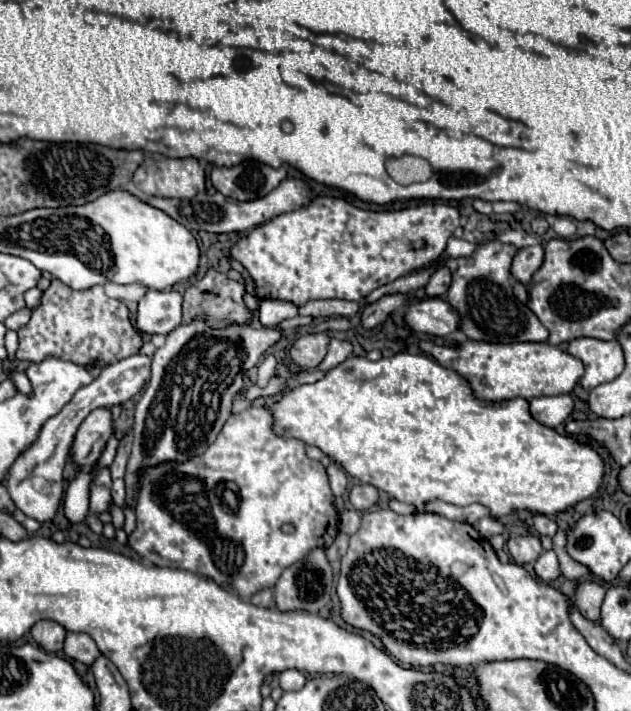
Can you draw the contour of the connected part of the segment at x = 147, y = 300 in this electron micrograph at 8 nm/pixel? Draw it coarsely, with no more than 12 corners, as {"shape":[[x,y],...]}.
{"shape":[[147,290],[137,328],[169,334],[181,324],[177,290]]}

